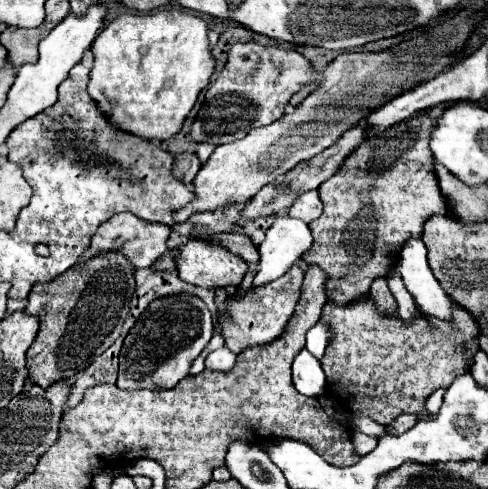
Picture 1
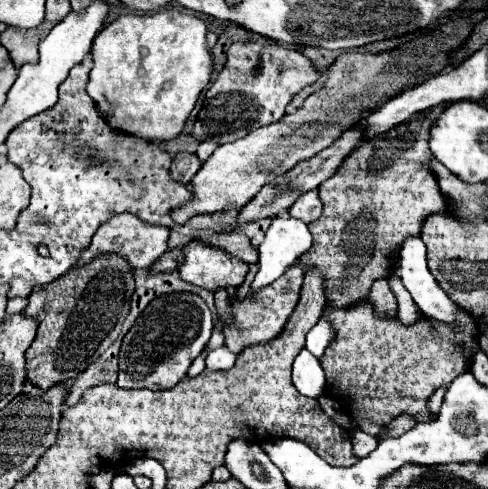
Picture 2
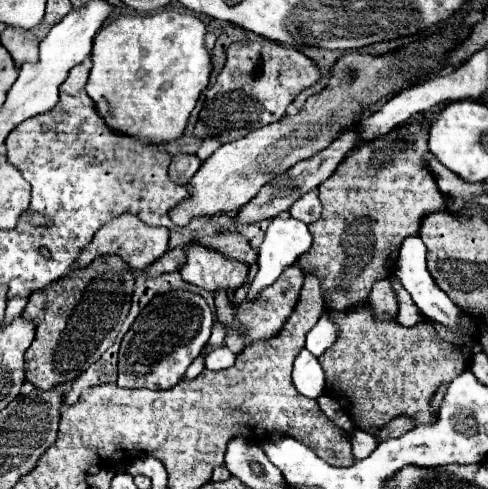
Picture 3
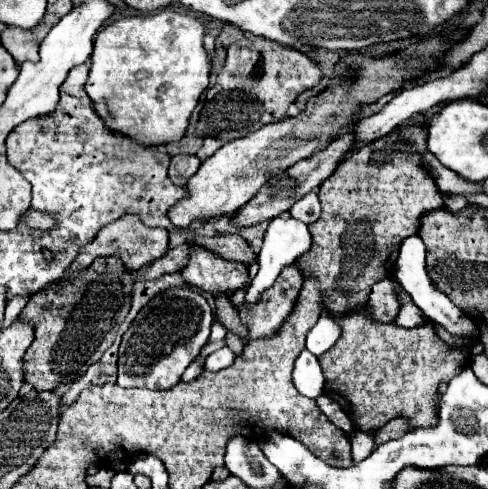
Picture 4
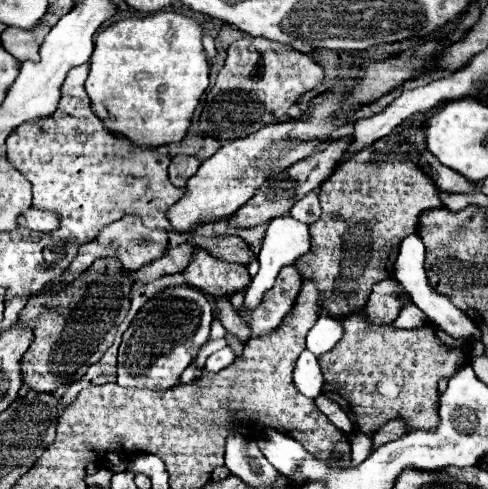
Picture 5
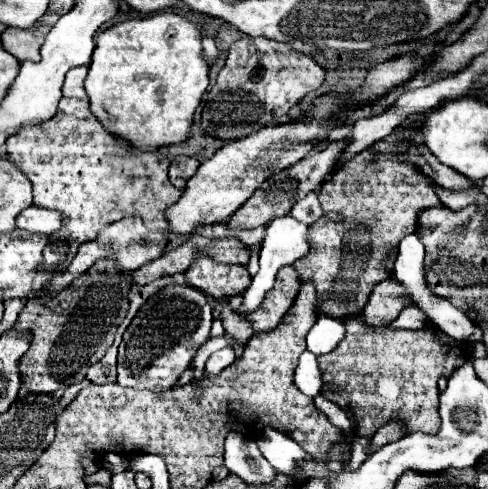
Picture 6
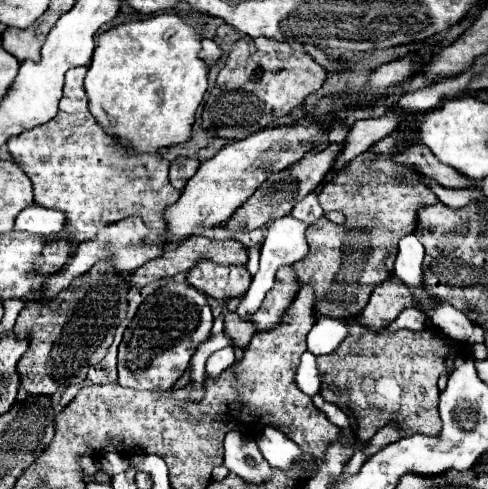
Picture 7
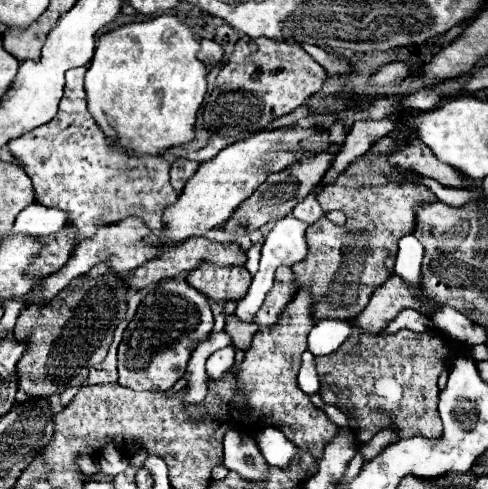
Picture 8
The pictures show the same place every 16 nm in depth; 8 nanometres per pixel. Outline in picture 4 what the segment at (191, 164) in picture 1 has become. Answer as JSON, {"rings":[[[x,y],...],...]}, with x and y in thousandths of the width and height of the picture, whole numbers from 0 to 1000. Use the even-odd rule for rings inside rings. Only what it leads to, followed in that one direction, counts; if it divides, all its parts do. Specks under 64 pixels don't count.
{"rings":[[[365,315],[352,323],[348,331],[348,364],[361,380],[381,380],[381,372],[389,368],[393,356],[402,356],[402,348],[410,344],[410,327],[402,319],[381,319],[381,315]]]}

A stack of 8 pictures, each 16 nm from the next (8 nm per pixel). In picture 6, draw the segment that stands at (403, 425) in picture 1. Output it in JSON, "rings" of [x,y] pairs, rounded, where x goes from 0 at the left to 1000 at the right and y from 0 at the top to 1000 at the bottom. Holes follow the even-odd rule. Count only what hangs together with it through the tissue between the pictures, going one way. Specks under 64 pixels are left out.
{"rings":[[[795,863],[791,871],[783,871],[758,900],[758,916],[754,916],[754,928],[766,928],[770,920],[779,920],[783,912],[799,908],[799,904],[811,904],[824,896],[824,867],[820,863]]]}

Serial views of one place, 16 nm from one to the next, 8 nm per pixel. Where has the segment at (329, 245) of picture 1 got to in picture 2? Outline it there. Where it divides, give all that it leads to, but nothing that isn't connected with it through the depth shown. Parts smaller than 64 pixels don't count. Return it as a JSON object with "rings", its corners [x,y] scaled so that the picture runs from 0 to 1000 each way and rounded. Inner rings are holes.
{"rings":[[[865,237],[861,245],[844,245],[840,254],[824,249],[775,282],[746,286],[709,319],[705,335],[697,335],[689,356],[652,380],[664,429],[660,442],[631,462],[643,483],[643,495],[639,507],[615,528],[615,540],[627,552],[656,552],[664,569],[660,585],[672,626],[717,630],[721,622],[750,613],[766,573],[795,569],[803,560],[811,544],[811,524],[820,515],[820,499],[836,483],[861,483],[861,466],[881,438],[918,429],[914,409],[906,405],[906,393],[881,348],[881,262],[885,245]]]}

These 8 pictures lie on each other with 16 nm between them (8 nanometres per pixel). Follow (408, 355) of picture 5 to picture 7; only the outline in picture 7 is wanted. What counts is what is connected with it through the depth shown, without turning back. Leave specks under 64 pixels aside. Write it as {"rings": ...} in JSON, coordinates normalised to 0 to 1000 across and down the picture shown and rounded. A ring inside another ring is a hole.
{"rings":[[[713,654],[713,667],[717,683],[697,712],[648,732],[660,773],[656,810],[713,851],[717,875],[738,900],[754,904],[787,867],[820,867],[824,896],[844,888],[898,892],[898,773],[922,761],[930,736],[963,712],[889,671],[869,679],[754,679],[730,654]]]}

